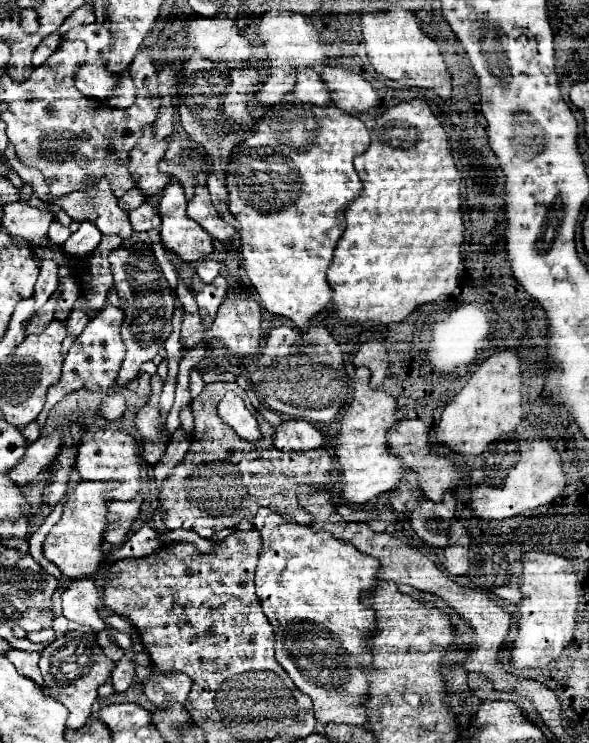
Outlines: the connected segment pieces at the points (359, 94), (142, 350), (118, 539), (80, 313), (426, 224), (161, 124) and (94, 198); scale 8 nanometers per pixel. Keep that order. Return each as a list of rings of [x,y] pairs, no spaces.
[[[323,66],[317,70],[327,82],[327,88],[333,90],[333,102],[347,114],[367,112],[377,106],[377,90],[371,88],[371,84],[365,82],[361,74],[349,72],[339,66]]]
[[[157,288],[141,290],[141,292],[137,292],[137,296],[131,302],[123,304],[123,310],[125,310],[125,322],[121,328],[121,336],[123,336],[123,342],[127,346],[127,354],[125,354],[125,360],[123,360],[121,370],[119,370],[119,378],[117,378],[119,386],[127,386],[133,378],[137,378],[139,366],[143,362],[153,360],[157,356],[159,348],[163,346],[163,342],[167,340],[167,336],[171,334],[169,316],[173,310],[173,300],[169,294],[165,294]]]
[[[133,498],[129,502],[113,500],[109,504],[109,512],[111,512],[111,528],[107,530],[107,542],[121,546],[125,542],[125,538],[129,536],[131,526],[139,518],[141,500],[139,498]]]
[[[73,310],[71,314],[69,314],[69,320],[66,322],[67,334],[71,336],[71,338],[76,337],[83,328],[85,328],[85,324],[89,322],[89,316],[87,316],[87,312],[85,310]]]
[[[407,100],[401,102],[389,110],[385,110],[373,130],[371,130],[371,146],[355,158],[355,170],[363,182],[363,192],[347,206],[345,218],[347,218],[347,228],[341,236],[341,240],[337,242],[337,250],[331,262],[331,268],[327,270],[327,280],[331,284],[331,288],[335,290],[333,296],[333,308],[337,312],[337,316],[341,320],[347,322],[365,322],[365,320],[379,320],[379,322],[401,322],[405,316],[409,316],[417,306],[435,302],[439,298],[451,298],[455,296],[455,290],[461,286],[459,282],[459,268],[463,262],[463,254],[461,254],[461,246],[463,246],[463,232],[465,232],[465,222],[463,222],[463,208],[461,208],[461,178],[451,154],[451,140],[445,132],[445,128],[439,124],[439,120],[435,118],[435,114],[431,112],[431,106],[425,100]]]
[[[165,102],[163,108],[161,108],[161,114],[159,114],[157,122],[155,122],[155,136],[157,138],[165,138],[165,136],[169,136],[173,132],[173,122],[175,122],[173,116],[175,116],[175,104]]]
[[[99,180],[99,184],[89,190],[79,190],[53,198],[53,202],[61,206],[75,222],[91,220],[101,230],[101,234],[117,234],[123,240],[133,236],[129,216],[125,210],[119,208],[107,180]]]

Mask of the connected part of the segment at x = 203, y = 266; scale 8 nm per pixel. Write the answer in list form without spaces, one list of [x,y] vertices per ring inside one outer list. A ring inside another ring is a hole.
[[[203,260],[197,266],[197,274],[203,282],[213,282],[219,276],[219,270],[221,270],[221,264],[217,260]]]

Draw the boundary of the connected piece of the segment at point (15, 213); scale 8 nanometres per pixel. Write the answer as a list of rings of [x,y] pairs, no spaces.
[[[23,184],[19,188],[19,198],[17,202],[3,204],[3,220],[1,228],[9,232],[9,236],[25,238],[31,244],[39,246],[41,238],[47,236],[48,228],[53,222],[53,215],[38,208],[31,207],[27,200],[33,196],[33,188],[29,184]]]

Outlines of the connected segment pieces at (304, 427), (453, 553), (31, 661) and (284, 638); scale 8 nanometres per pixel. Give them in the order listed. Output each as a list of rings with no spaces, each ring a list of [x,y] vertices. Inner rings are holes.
[[[285,420],[275,428],[275,446],[279,450],[315,450],[325,444],[325,436],[309,422],[303,420]]]
[[[451,546],[445,550],[445,560],[443,560],[445,568],[451,574],[467,574],[469,568],[469,546]]]
[[[9,650],[5,654],[17,668],[19,674],[23,676],[31,676],[31,680],[35,680],[39,686],[43,686],[43,676],[41,676],[41,670],[39,670],[39,658],[41,654],[39,652],[25,652],[25,650]]]
[[[259,508],[253,526],[261,532],[263,548],[255,570],[255,590],[263,604],[263,612],[275,630],[275,658],[291,676],[295,686],[313,700],[315,718],[323,726],[349,724],[367,726],[367,674],[371,672],[373,652],[367,648],[377,632],[377,618],[371,606],[363,604],[363,592],[379,584],[379,560],[359,552],[347,540],[331,536],[331,532],[313,532],[311,526],[283,520],[271,508]]]

